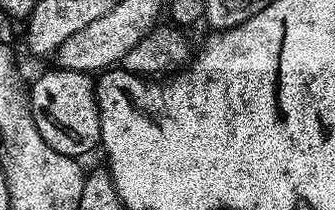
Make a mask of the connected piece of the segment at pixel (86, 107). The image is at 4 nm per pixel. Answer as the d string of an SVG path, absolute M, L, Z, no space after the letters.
M53 67L30 86L31 114L41 137L63 155L79 159L97 149L100 144L99 103L95 95L96 82L87 73Z

